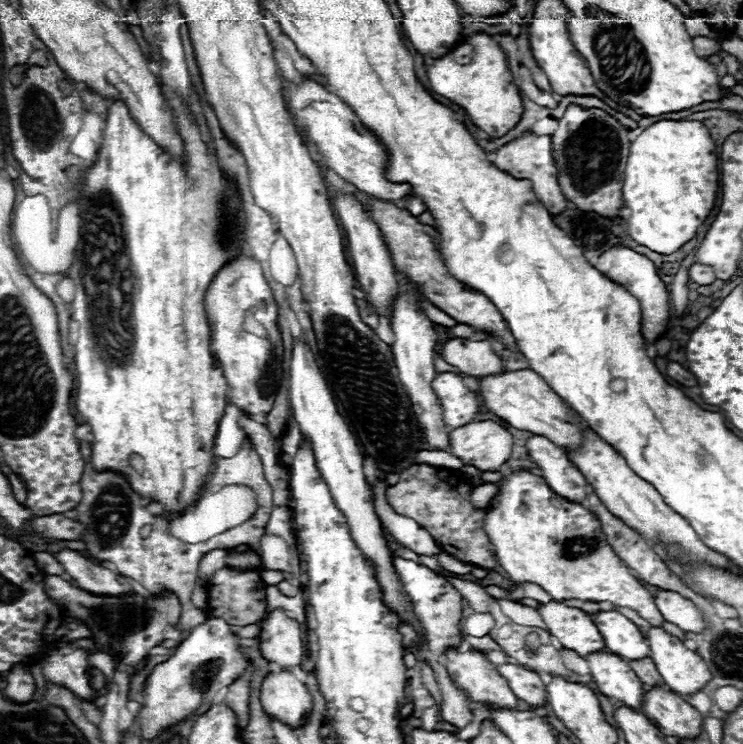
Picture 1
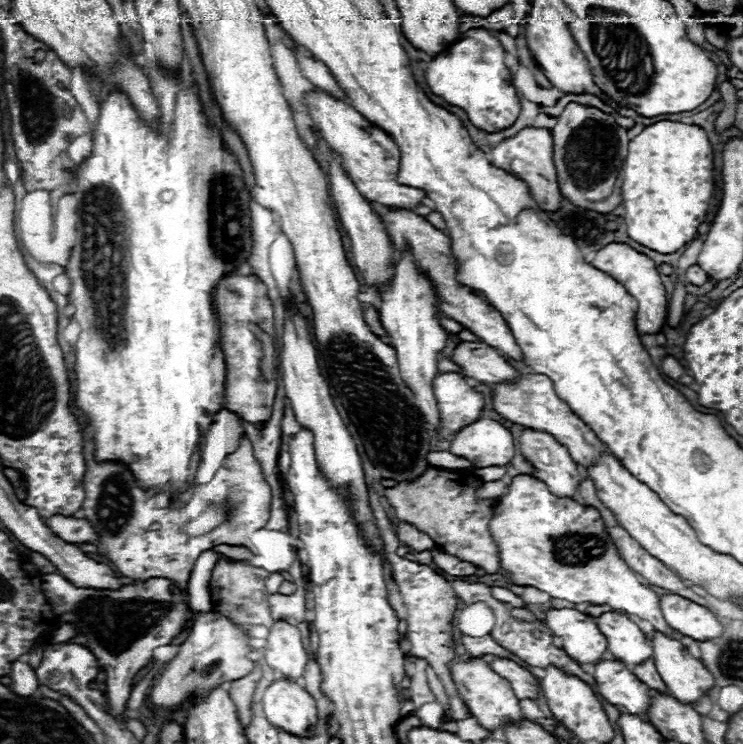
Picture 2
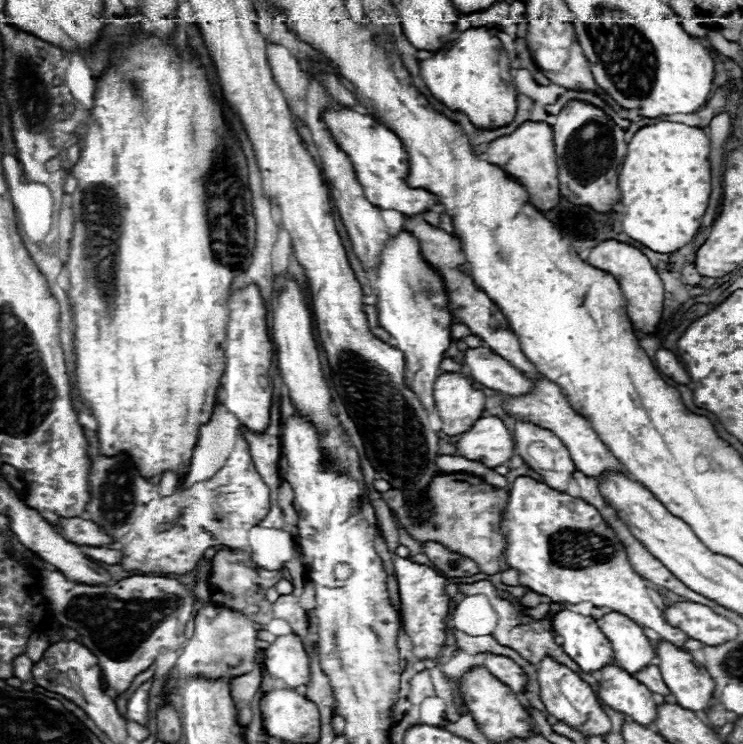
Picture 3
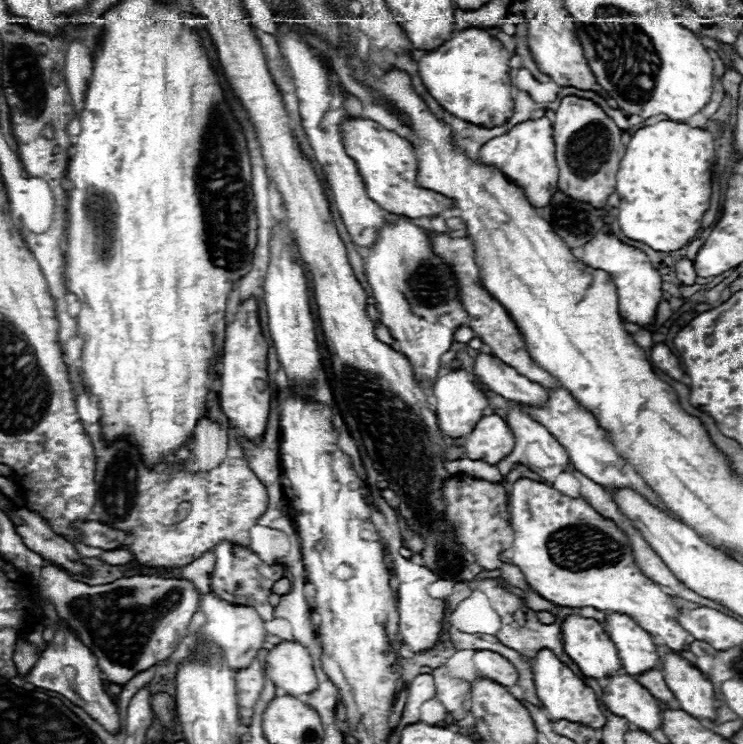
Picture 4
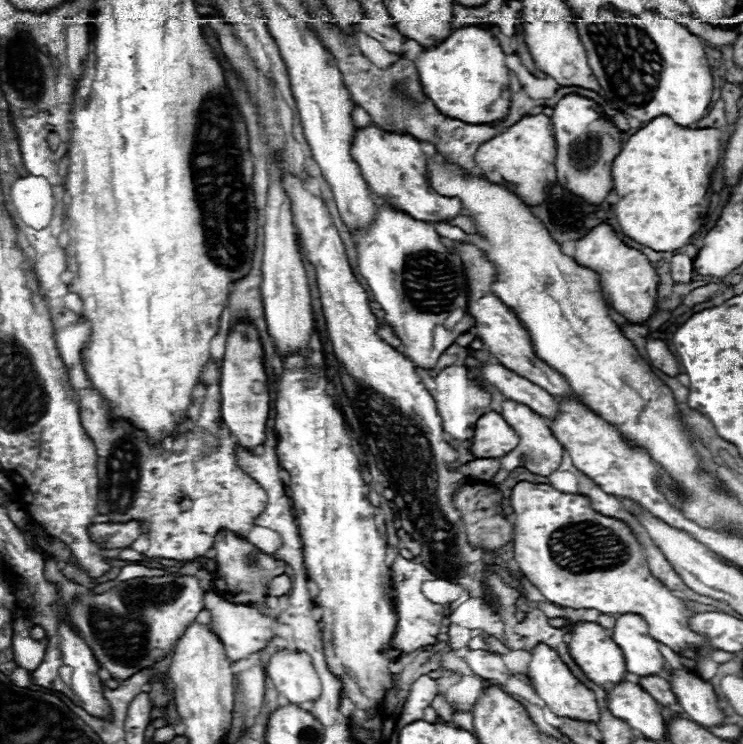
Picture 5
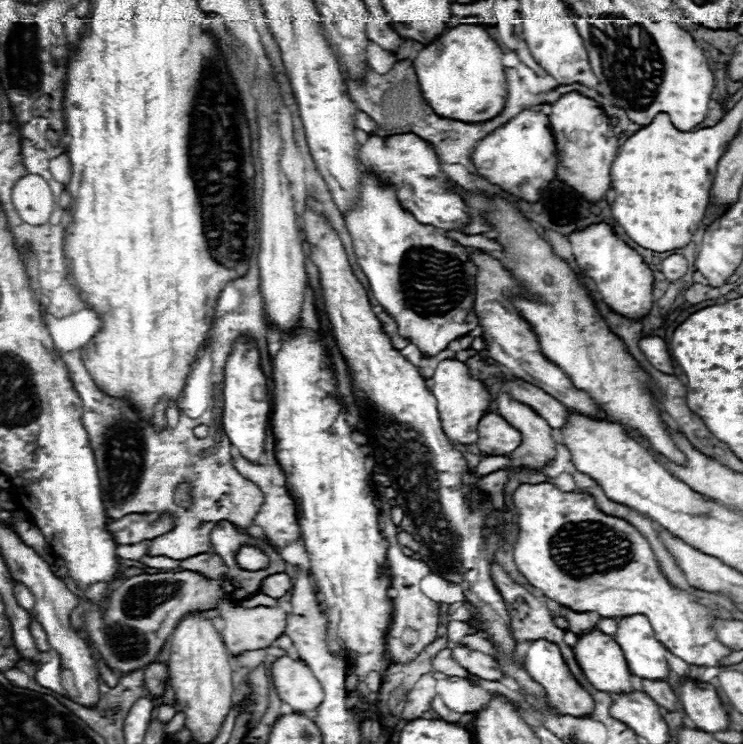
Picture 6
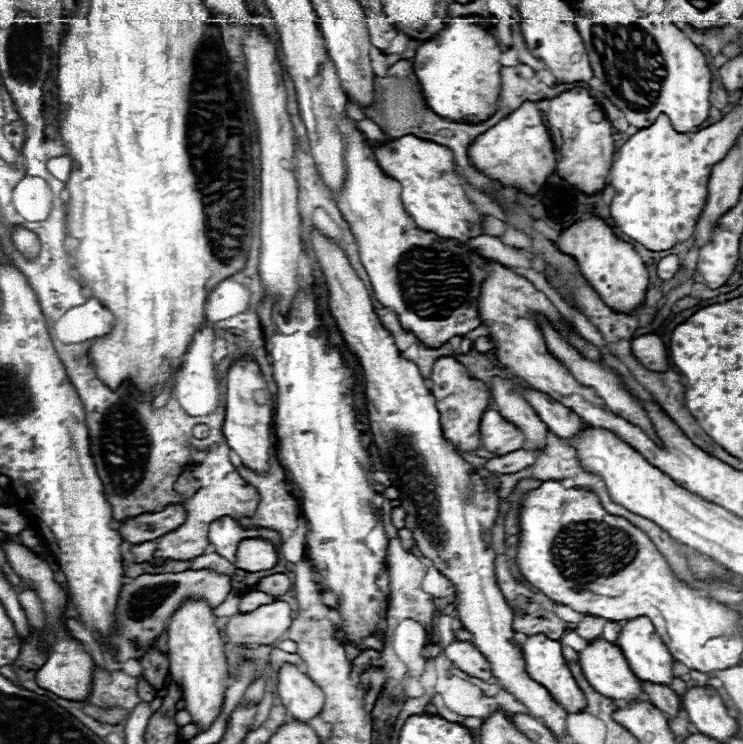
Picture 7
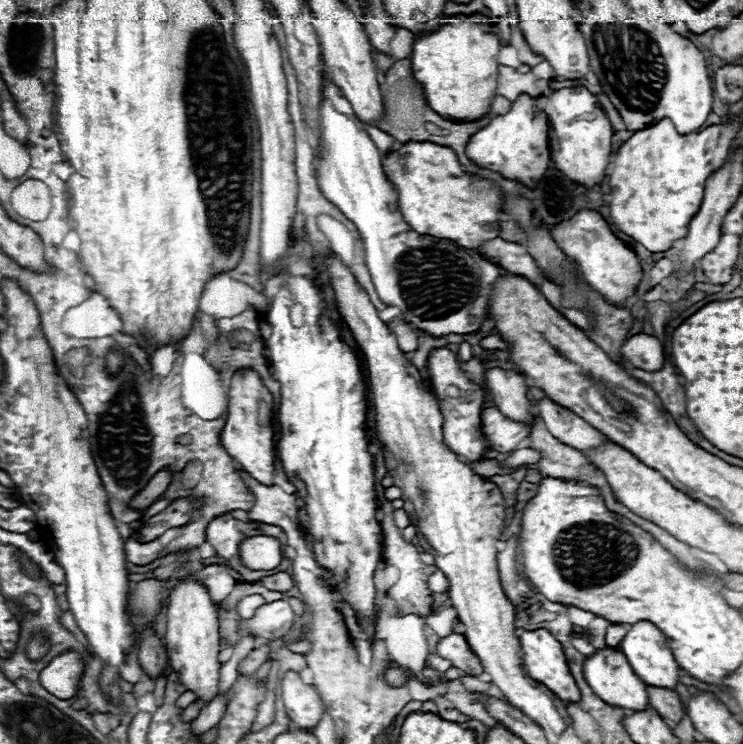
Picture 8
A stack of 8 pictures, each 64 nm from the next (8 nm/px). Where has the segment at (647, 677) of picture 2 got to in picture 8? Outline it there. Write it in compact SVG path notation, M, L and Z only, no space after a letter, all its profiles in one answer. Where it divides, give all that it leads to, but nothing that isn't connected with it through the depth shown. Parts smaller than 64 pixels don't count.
M648 688L648 696L650 696L650 706L664 720L678 724L686 716L686 708L684 708L680 696L674 690L668 692L666 688Z

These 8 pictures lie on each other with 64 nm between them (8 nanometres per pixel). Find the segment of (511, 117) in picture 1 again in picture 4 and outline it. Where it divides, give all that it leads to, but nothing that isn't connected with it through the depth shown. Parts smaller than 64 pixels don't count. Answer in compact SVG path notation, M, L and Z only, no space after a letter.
M484 28L460 30L456 32L454 38L446 40L442 46L438 46L436 50L428 52L418 60L418 74L426 90L446 112L450 112L456 118L468 120L470 124L488 124L488 128L492 128L492 124L504 124L504 120L512 116L514 102L512 102L512 84L508 72L510 72L508 51L504 50L500 40L490 36Z

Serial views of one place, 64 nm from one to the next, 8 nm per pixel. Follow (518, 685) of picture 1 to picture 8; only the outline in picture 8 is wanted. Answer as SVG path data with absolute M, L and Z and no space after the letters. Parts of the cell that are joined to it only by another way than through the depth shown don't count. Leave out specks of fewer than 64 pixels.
M452 632L444 638L440 638L436 644L436 654L440 658L450 660L454 668L460 668L462 672L466 672L470 676L482 674L482 664L478 660L478 656L470 650L470 646L462 634Z

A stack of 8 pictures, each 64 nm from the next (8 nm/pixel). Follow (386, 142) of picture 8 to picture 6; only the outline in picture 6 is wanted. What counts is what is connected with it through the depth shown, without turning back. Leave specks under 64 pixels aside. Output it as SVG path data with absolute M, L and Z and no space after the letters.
M358 112L358 114L354 116L354 126L360 128L360 130L364 130L366 134L378 134L376 122L374 122L368 114L364 114L364 112Z

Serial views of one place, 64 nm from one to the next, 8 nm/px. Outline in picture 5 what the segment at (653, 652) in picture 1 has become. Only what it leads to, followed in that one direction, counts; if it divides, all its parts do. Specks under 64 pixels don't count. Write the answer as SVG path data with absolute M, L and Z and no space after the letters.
M682 668L672 672L670 686L678 698L678 704L684 708L692 722L704 728L724 724L724 712L718 708L718 696L710 682Z

